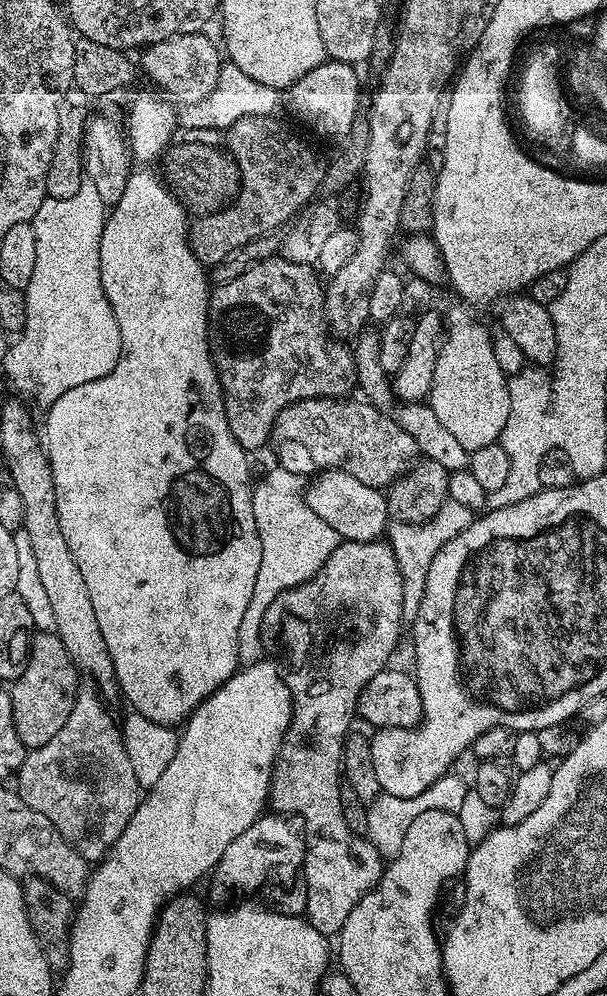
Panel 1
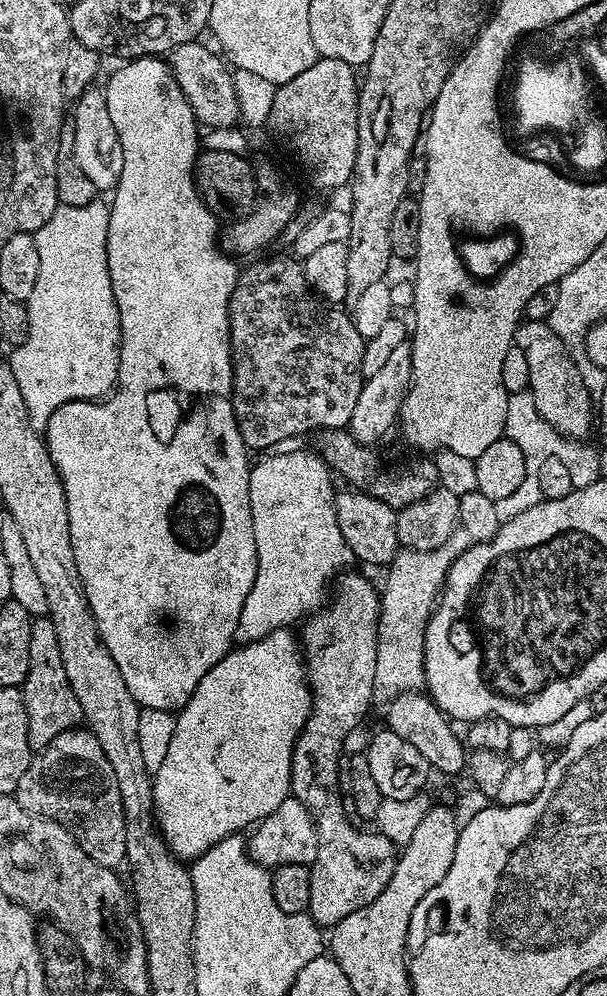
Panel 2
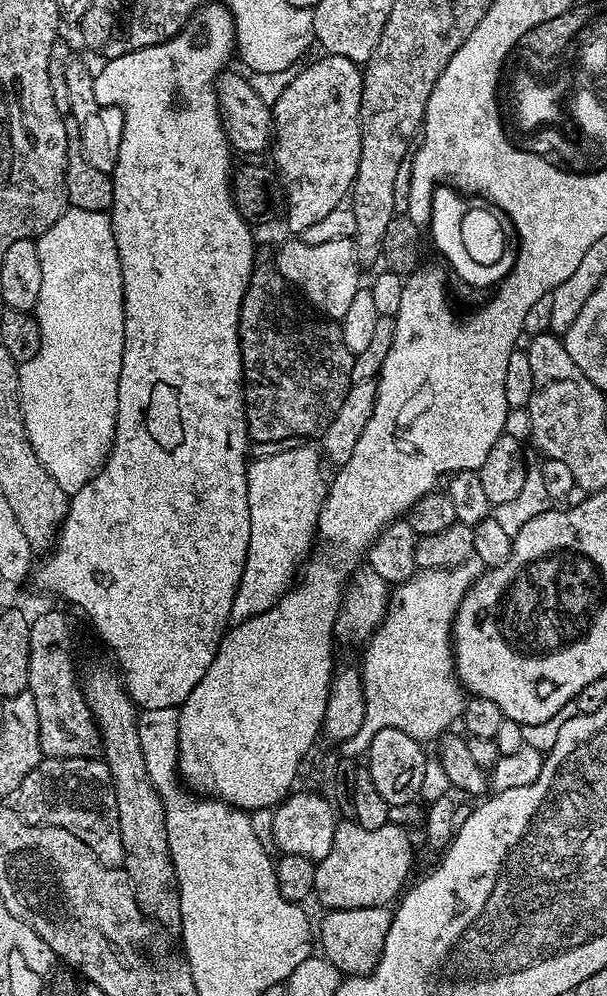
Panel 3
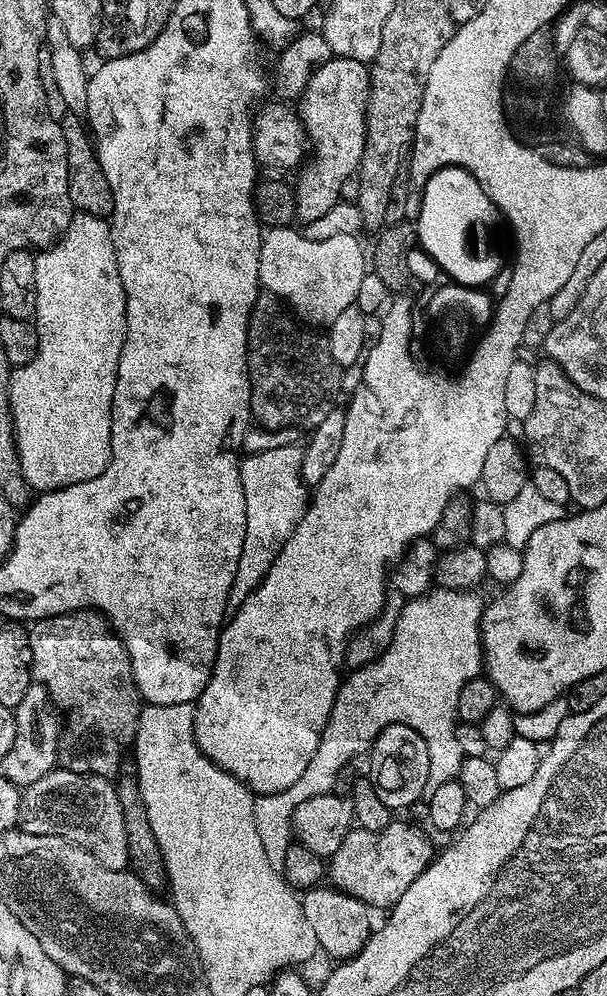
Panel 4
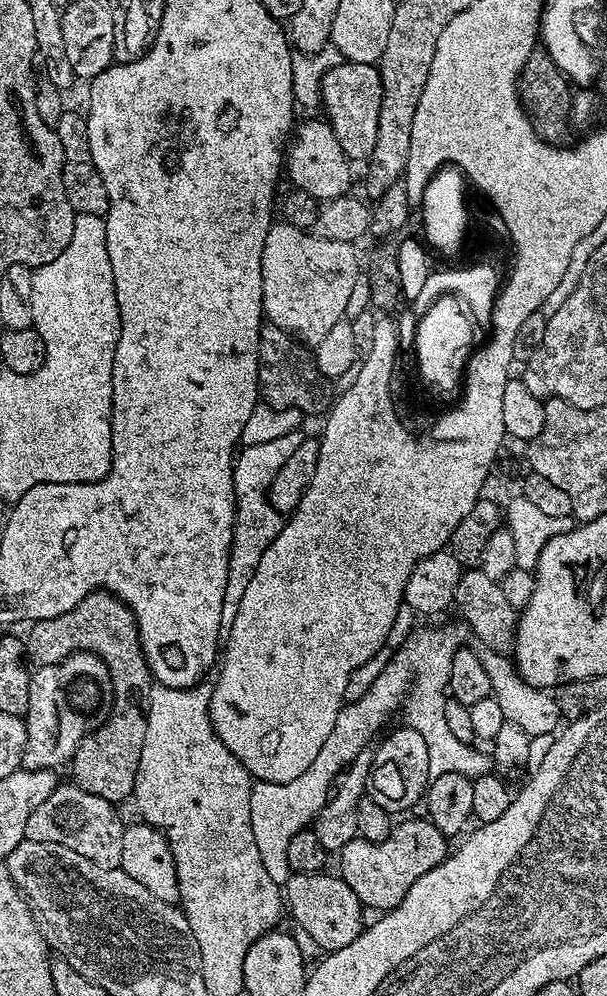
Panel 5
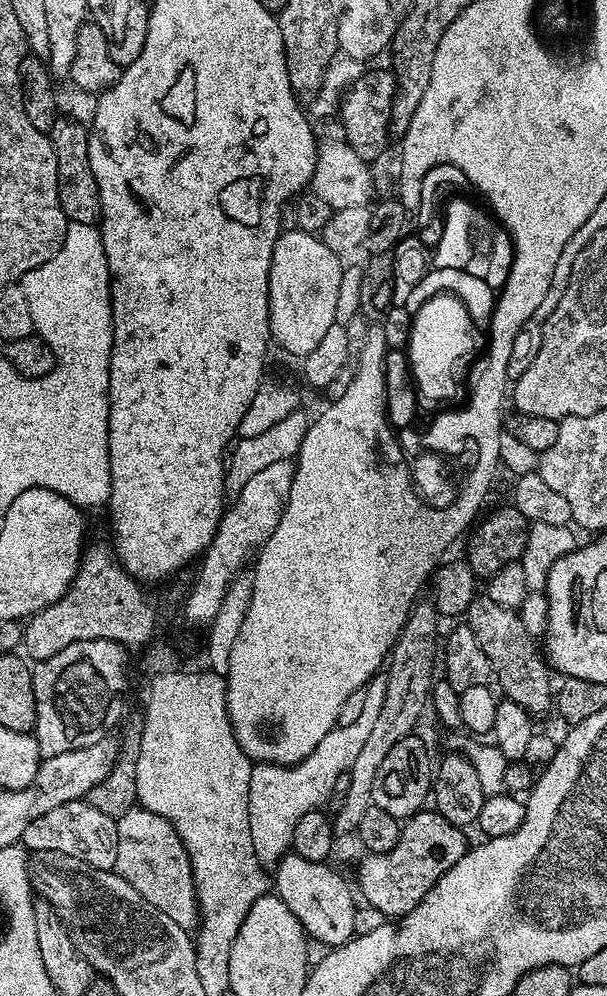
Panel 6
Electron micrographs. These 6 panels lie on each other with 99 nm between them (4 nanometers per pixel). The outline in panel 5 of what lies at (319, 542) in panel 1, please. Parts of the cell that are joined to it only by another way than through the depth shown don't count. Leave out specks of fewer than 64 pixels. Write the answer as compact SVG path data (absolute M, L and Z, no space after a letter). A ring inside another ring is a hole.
M299 431L285 434L283 438L274 438L274 442L262 442L258 446L243 446L235 453L232 473L234 474L234 498L236 499L236 517L232 531L232 545L228 551L228 573L226 574L226 598L222 602L222 625L234 622L234 614L238 614L238 602L242 602L242 594L246 594L246 586L250 586L250 578L254 578L254 570L258 570L258 562L262 562L262 554L278 538L284 528L285 517L268 501L268 488L274 482L274 474L282 470L282 462L298 450L302 439Z

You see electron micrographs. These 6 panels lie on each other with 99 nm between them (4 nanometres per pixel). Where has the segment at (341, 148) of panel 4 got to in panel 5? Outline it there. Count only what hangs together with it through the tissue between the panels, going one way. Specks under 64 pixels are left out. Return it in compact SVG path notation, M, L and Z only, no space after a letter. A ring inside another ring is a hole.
M353 60L334 66L334 70L322 78L320 103L328 125L338 138L338 146L342 146L349 161L367 161L374 150L374 142L378 142L378 113L382 111L382 78L379 67Z

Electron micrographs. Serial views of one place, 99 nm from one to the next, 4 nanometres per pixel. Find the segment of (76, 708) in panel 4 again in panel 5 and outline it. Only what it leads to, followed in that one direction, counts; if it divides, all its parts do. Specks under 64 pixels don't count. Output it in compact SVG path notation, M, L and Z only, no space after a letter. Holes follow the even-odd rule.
M103 590L92 592L74 610L58 618L37 620L26 635L26 655L33 665L57 664L75 652L92 652L106 662L112 679L112 712L98 730L94 730L74 750L70 761L71 779L86 794L98 794L114 806L129 799L138 778L138 761L146 743L146 722L154 681L140 645L136 615L117 596Z

